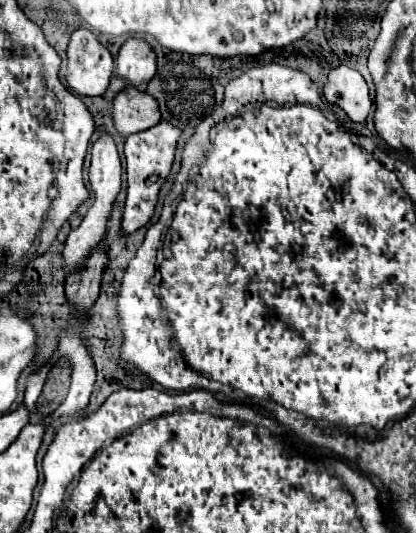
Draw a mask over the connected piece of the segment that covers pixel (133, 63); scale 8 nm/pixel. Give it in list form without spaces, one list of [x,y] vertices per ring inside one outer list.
[[[129,39],[121,45],[115,59],[115,73],[125,81],[127,87],[141,89],[155,75],[155,53],[145,41]]]

